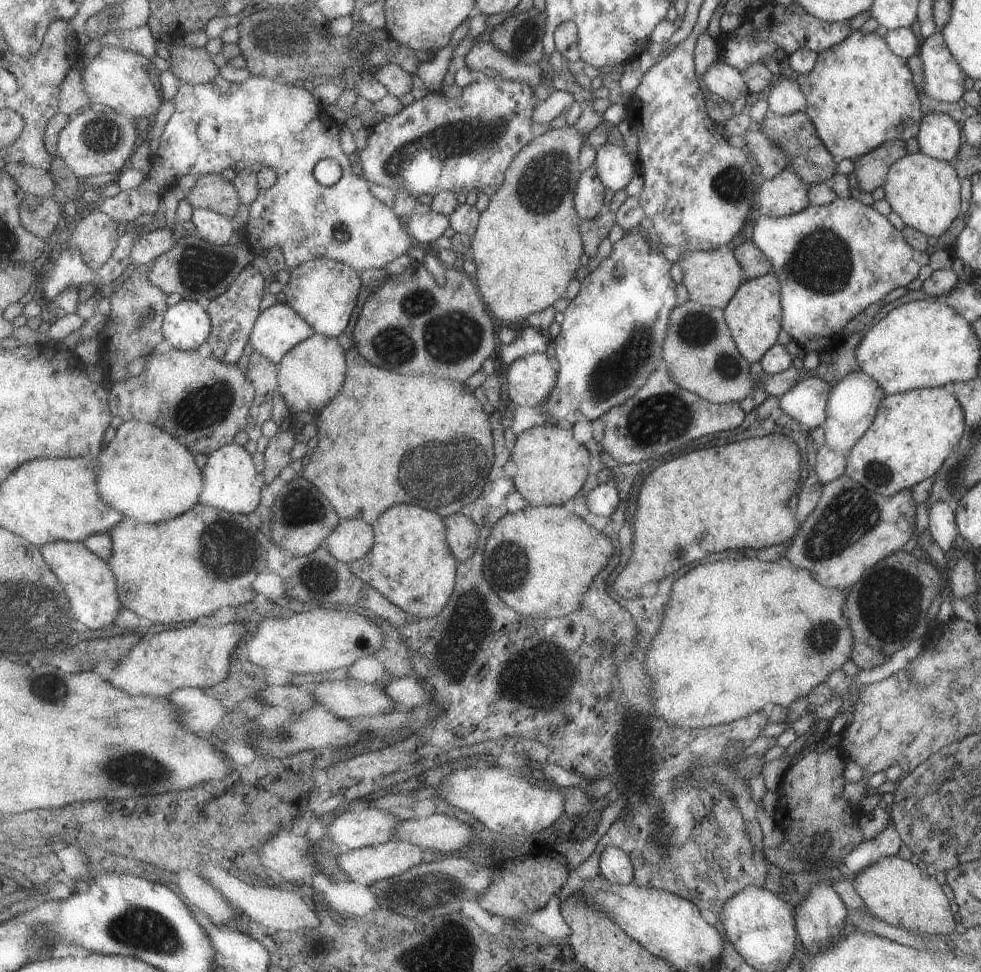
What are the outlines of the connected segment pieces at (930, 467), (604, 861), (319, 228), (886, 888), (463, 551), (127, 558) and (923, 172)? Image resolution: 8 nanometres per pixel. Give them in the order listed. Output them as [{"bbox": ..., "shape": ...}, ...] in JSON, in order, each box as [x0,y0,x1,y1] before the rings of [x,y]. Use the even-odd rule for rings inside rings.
[{"bbox":[844,387,964,496],"shape":[[[943,387],[885,395],[873,422],[846,454],[844,474],[868,491],[891,496],[933,476],[956,448],[964,427],[964,412]]]},{"bbox":[597,847,634,885],"shape":[[[617,847],[602,850],[597,862],[597,873],[611,884],[629,885],[634,880],[634,867],[628,854]]]},{"bbox":[103,74,415,276],"shape":[[[252,74],[238,84],[225,80],[223,76],[199,85],[179,79],[177,93],[172,101],[175,110],[163,127],[159,137],[160,149],[152,157],[152,169],[143,184],[140,188],[122,190],[113,198],[103,199],[105,214],[118,220],[120,224],[135,223],[143,214],[155,215],[159,210],[163,192],[179,184],[185,176],[221,174],[228,166],[240,167],[242,163],[251,161],[274,170],[277,177],[277,182],[271,188],[261,189],[257,201],[250,207],[250,219],[245,229],[249,244],[257,256],[263,255],[266,258],[269,249],[279,246],[291,269],[315,258],[324,257],[345,262],[359,272],[373,268],[380,276],[387,264],[415,246],[415,238],[409,234],[407,225],[403,225],[393,209],[383,204],[369,190],[372,182],[355,172],[353,156],[345,154],[345,150],[341,148],[341,125],[325,112],[325,107],[315,100],[309,90]],[[323,158],[331,158],[342,167],[343,177],[334,186],[322,186],[314,176],[315,168]]]},{"bbox":[851,855,956,935],"shape":[[[898,855],[881,857],[876,863],[856,873],[851,883],[864,902],[867,912],[888,925],[903,927],[920,935],[950,935],[955,932],[956,914],[950,909],[949,900],[941,891],[941,885],[929,869],[921,865],[915,866],[909,859],[899,858]]]},{"bbox":[445,513,480,563],"shape":[[[455,513],[445,518],[448,542],[459,563],[469,560],[480,543],[480,530],[466,514]]]},{"bbox":[107,502,267,623],"shape":[[[203,502],[195,506],[195,510],[191,509],[171,522],[142,523],[136,518],[125,518],[109,532],[114,555],[107,559],[118,578],[118,591],[124,608],[156,623],[197,623],[214,615],[220,608],[253,602],[259,594],[254,582],[267,567],[267,549],[257,540],[257,519],[253,515],[231,514]]]},{"bbox":[882,151,959,242],"shape":[[[918,151],[889,166],[882,188],[884,199],[903,224],[918,230],[933,242],[949,228],[959,212],[959,180],[951,163]]]}]

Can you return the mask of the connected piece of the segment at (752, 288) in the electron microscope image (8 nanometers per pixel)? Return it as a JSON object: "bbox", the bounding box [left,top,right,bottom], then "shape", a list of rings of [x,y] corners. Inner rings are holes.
{"bbox":[722,272,781,363],"shape":[[[771,272],[746,279],[722,309],[731,338],[739,354],[749,363],[757,362],[777,342],[781,330],[780,284]]]}

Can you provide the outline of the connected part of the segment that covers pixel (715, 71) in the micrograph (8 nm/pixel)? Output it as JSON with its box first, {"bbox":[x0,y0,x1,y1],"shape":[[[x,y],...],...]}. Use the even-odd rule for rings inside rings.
{"bbox":[699,60,748,103],"shape":[[[722,60],[711,62],[699,79],[703,81],[709,92],[729,103],[732,103],[737,96],[748,93],[747,84],[743,82],[739,70]]]}

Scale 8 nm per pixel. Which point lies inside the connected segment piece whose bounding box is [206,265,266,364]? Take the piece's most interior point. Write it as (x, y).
(234, 314)

